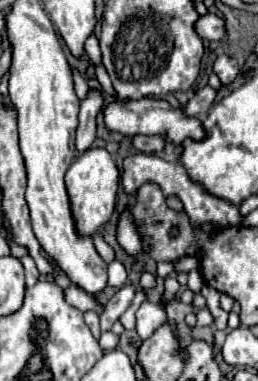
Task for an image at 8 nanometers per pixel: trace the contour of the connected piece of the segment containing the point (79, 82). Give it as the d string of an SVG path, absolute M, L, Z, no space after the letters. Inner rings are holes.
M72 68L72 72L74 72L74 88L76 88L76 96L82 100L82 96L86 96L86 92L88 92L88 82L86 82L86 78L80 74L80 70Z

